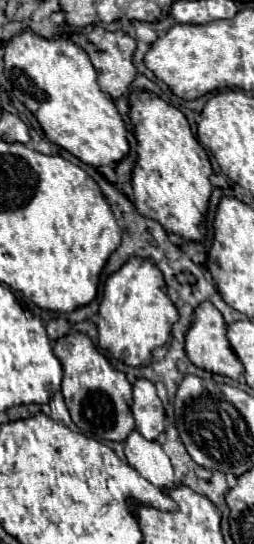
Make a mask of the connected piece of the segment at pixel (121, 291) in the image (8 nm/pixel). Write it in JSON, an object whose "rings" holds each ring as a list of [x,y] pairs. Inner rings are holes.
{"rings":[[[130,257],[118,271],[108,275],[98,309],[98,341],[116,359],[128,365],[148,365],[152,349],[170,337],[170,327],[178,319],[176,307],[166,293],[160,269],[142,257]]]}

